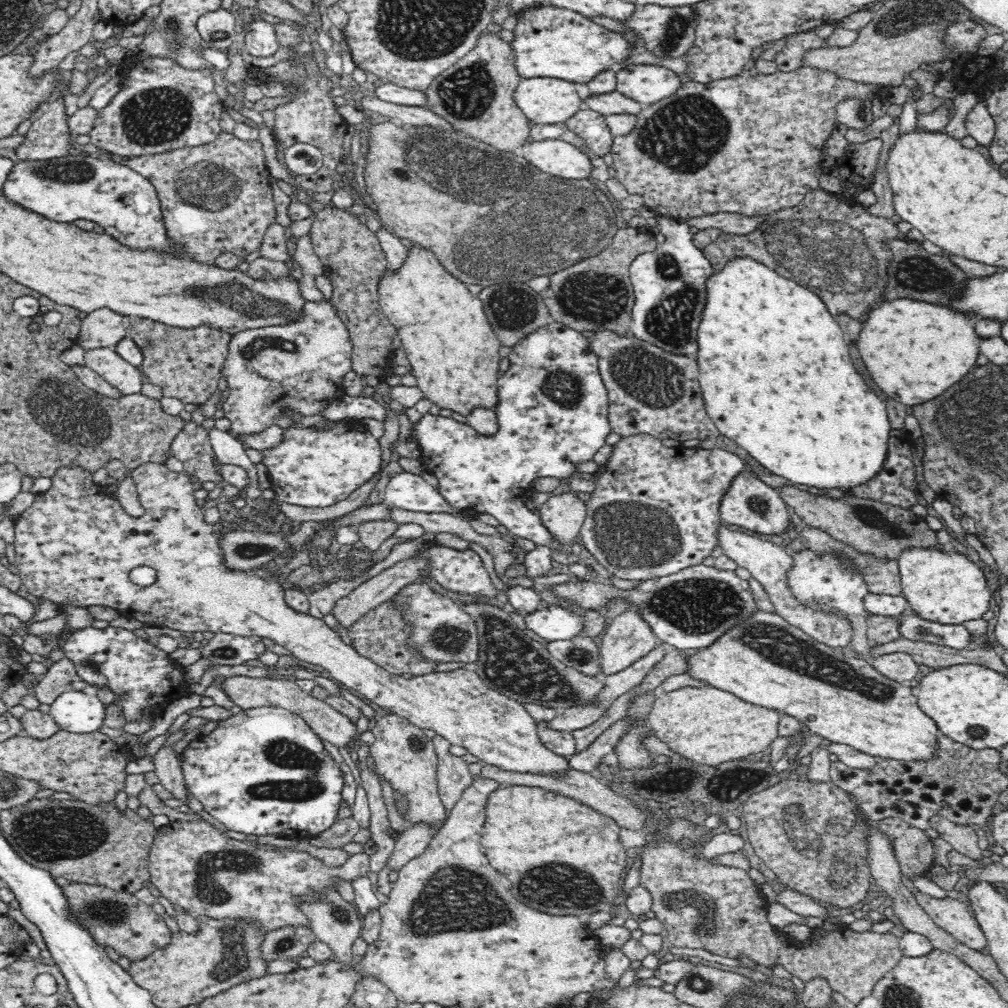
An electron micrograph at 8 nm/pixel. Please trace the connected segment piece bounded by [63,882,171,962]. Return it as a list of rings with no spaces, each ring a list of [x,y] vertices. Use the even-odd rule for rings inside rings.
[[[72,882],[63,891],[68,899],[71,915],[90,932],[94,940],[104,947],[110,946],[118,955],[130,959],[130,962],[144,959],[170,944],[171,931],[162,915],[134,897],[133,893],[106,888],[105,885]]]

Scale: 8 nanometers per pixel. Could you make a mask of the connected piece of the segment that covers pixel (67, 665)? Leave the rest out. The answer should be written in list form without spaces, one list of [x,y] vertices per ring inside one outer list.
[[[60,658],[42,675],[40,684],[33,688],[33,696],[40,704],[50,705],[60,694],[70,690],[70,682],[77,678],[75,666],[68,658]]]

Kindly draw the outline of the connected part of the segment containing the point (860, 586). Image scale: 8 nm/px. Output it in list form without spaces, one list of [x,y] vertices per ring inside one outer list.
[[[808,548],[801,552],[788,550],[788,553],[793,557],[794,564],[788,571],[787,581],[792,589],[792,594],[798,600],[801,600],[806,606],[821,608],[826,612],[837,612],[846,618],[869,614],[862,604],[862,598],[868,594],[869,590],[860,573],[842,569],[836,557],[832,557],[832,555],[818,557]]]

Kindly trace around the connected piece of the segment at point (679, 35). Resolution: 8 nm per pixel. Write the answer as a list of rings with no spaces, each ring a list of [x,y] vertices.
[[[646,4],[642,8],[636,8],[630,14],[630,18],[617,20],[617,22],[624,26],[624,31],[618,31],[618,33],[622,33],[634,52],[647,51],[664,59],[678,58],[683,57],[694,42],[694,13],[688,6],[664,8],[664,6],[656,6],[656,4]]]

